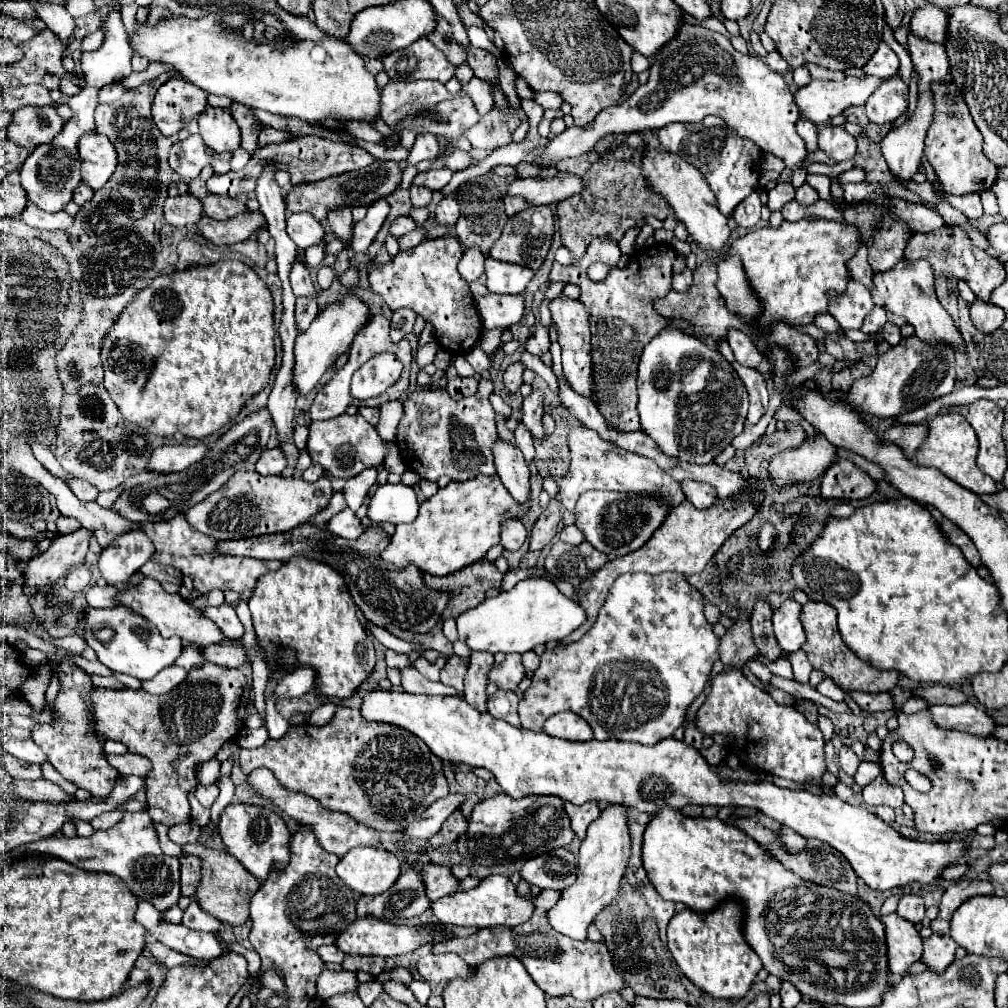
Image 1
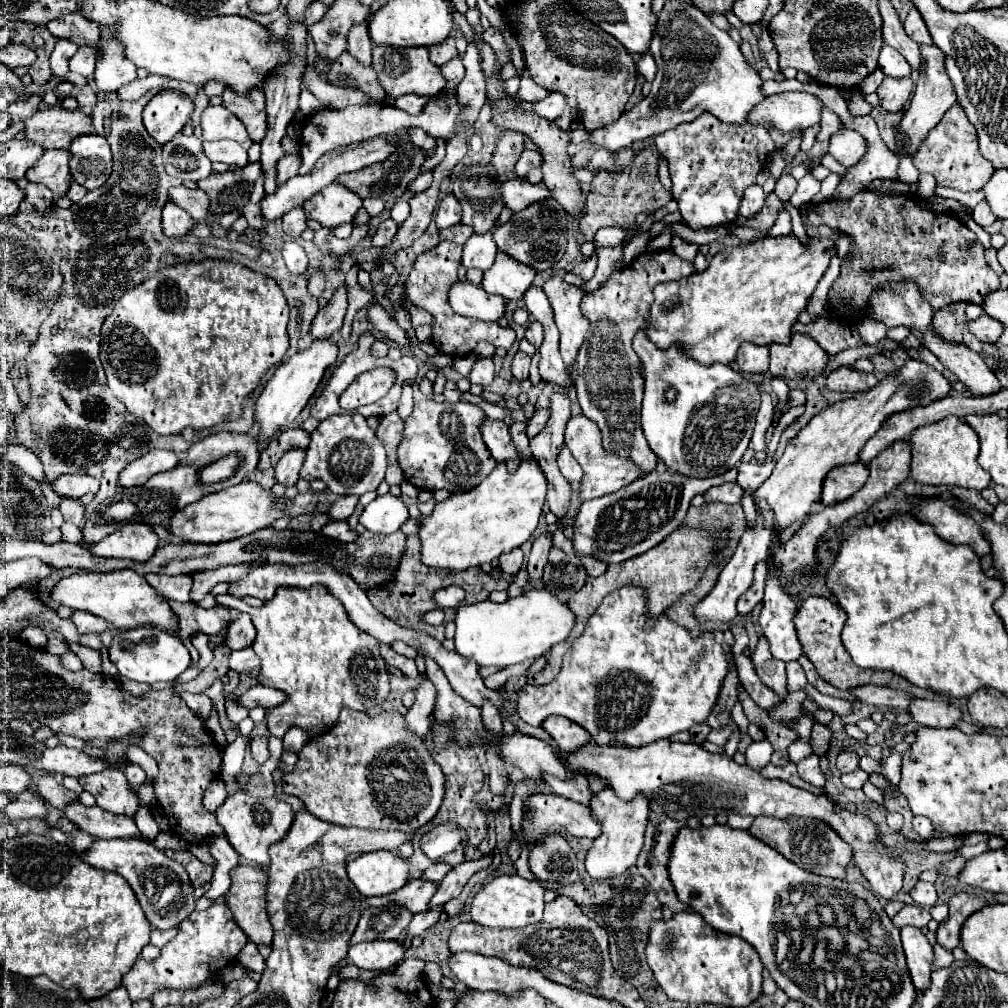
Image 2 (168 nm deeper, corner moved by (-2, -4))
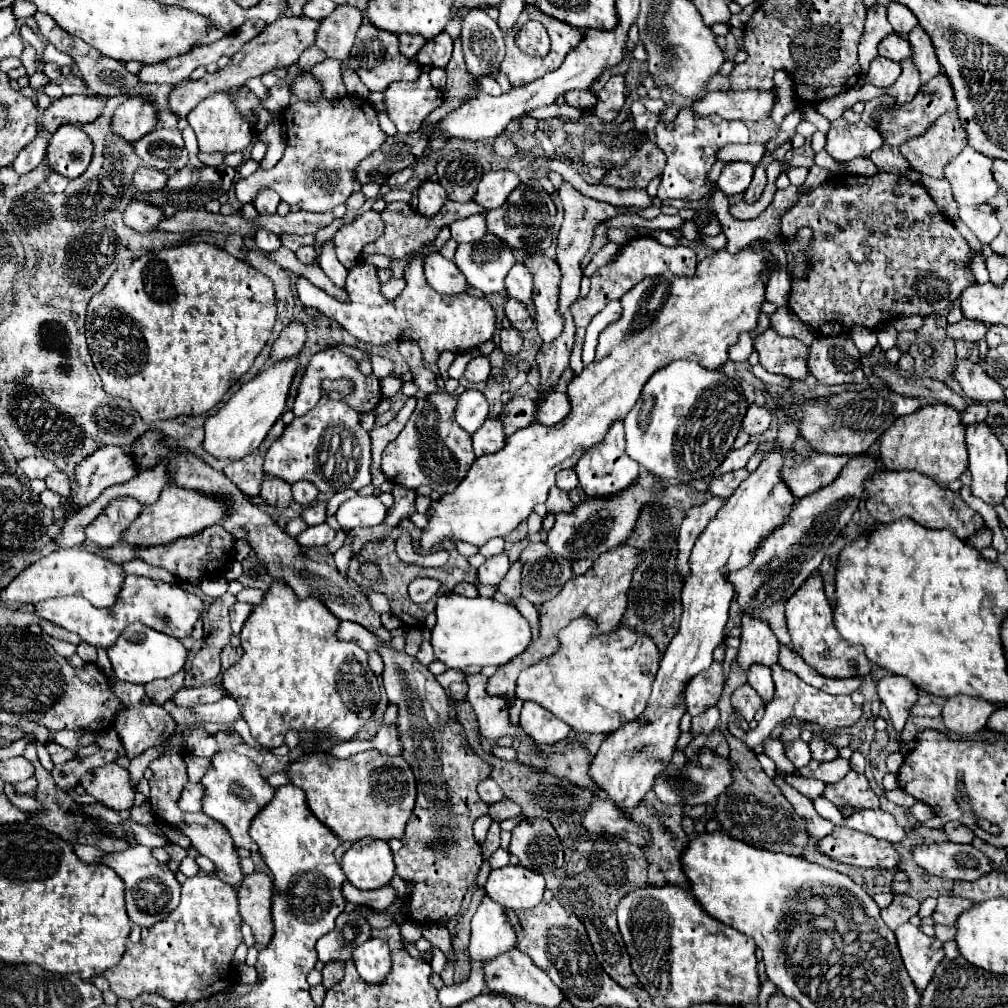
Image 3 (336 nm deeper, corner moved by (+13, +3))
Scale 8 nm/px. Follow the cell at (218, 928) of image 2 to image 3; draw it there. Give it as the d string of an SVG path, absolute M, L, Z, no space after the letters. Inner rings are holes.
M210 875L190 877L182 885L180 905L172 915L152 925L146 939L128 945L120 963L104 971L104 977L118 997L130 1001L140 993L158 993L174 1003L206 999L236 983L232 955L242 943L240 925L236 891L228 883Z

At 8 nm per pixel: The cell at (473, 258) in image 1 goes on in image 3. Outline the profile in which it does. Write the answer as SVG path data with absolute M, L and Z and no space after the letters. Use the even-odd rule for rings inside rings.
M472 215L468 219L456 221L450 225L450 231L456 243L476 243L486 235L484 215Z

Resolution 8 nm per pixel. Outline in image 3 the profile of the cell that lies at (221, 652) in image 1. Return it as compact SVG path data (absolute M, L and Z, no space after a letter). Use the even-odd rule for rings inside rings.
M234 603L232 609L230 609L230 627L232 627L232 633L238 635L246 617L250 615L252 611L252 605L246 605L246 603Z

